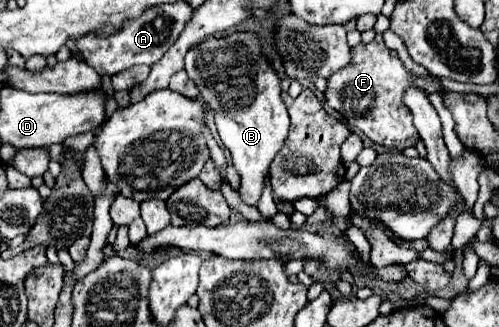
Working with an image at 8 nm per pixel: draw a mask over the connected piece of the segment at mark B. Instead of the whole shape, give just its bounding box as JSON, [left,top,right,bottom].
[185,32,289,206]

